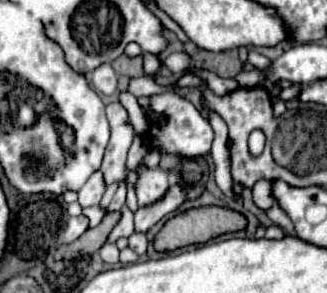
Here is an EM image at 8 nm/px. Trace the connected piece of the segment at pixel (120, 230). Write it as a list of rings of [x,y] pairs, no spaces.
[[[123,206],[123,210],[121,210],[121,220],[117,222],[117,226],[113,228],[113,232],[109,234],[109,238],[107,238],[107,242],[117,242],[119,238],[129,238],[131,234],[133,234],[133,212],[127,208],[127,206]]]

